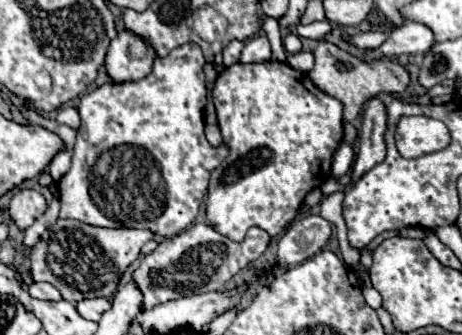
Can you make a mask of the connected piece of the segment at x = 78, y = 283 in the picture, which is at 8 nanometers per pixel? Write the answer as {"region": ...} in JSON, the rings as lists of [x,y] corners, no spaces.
{"region":[[[57,219],[31,249],[31,277],[33,281],[51,283],[69,303],[111,297],[117,289],[119,277],[139,257],[141,247],[149,239],[153,239],[153,233],[147,229],[103,229],[75,219]]]}

